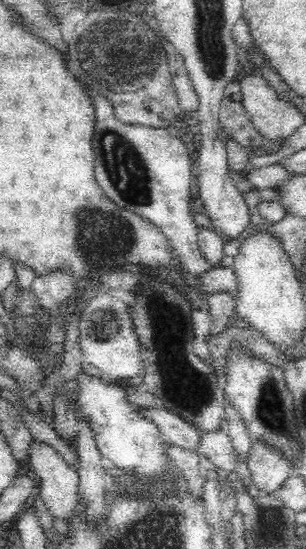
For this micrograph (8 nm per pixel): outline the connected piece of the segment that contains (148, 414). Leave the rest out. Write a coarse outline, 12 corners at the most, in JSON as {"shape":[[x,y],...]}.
{"shape":[[159,405],[138,407],[162,440],[196,449],[200,431]]}

